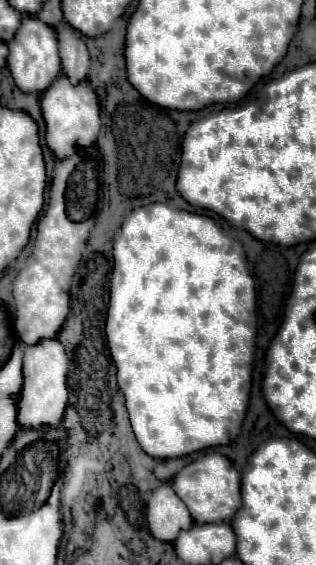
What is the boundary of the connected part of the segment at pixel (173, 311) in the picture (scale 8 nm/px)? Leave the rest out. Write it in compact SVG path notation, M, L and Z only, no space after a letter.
M154 203L154 205L134 209L124 219L120 233L114 239L114 269L112 269L112 277L110 277L106 339L108 339L110 357L116 365L116 379L118 379L120 391L124 393L124 399L126 399L126 409L130 415L132 431L146 455L150 455L154 459L176 459L176 457L184 457L184 455L202 451L204 447L208 449L208 447L228 445L232 441L232 435L234 435L234 439L238 437L244 415L246 415L248 393L250 393L250 383L252 383L254 339L256 339L256 293L254 293L254 281L246 269L246 257L244 257L242 245L238 241L230 239L228 235L224 235L210 217L178 211L164 203Z

